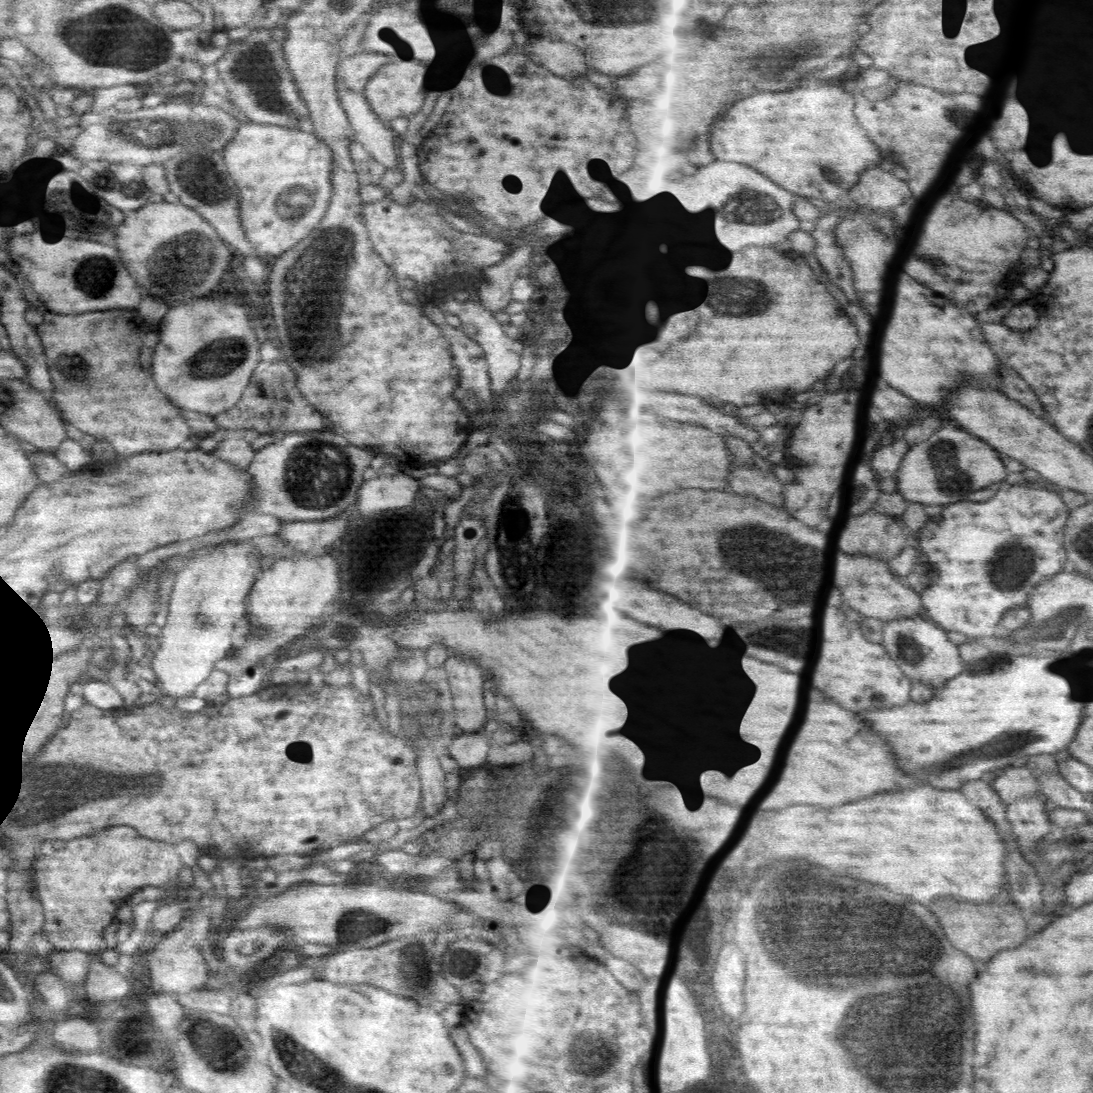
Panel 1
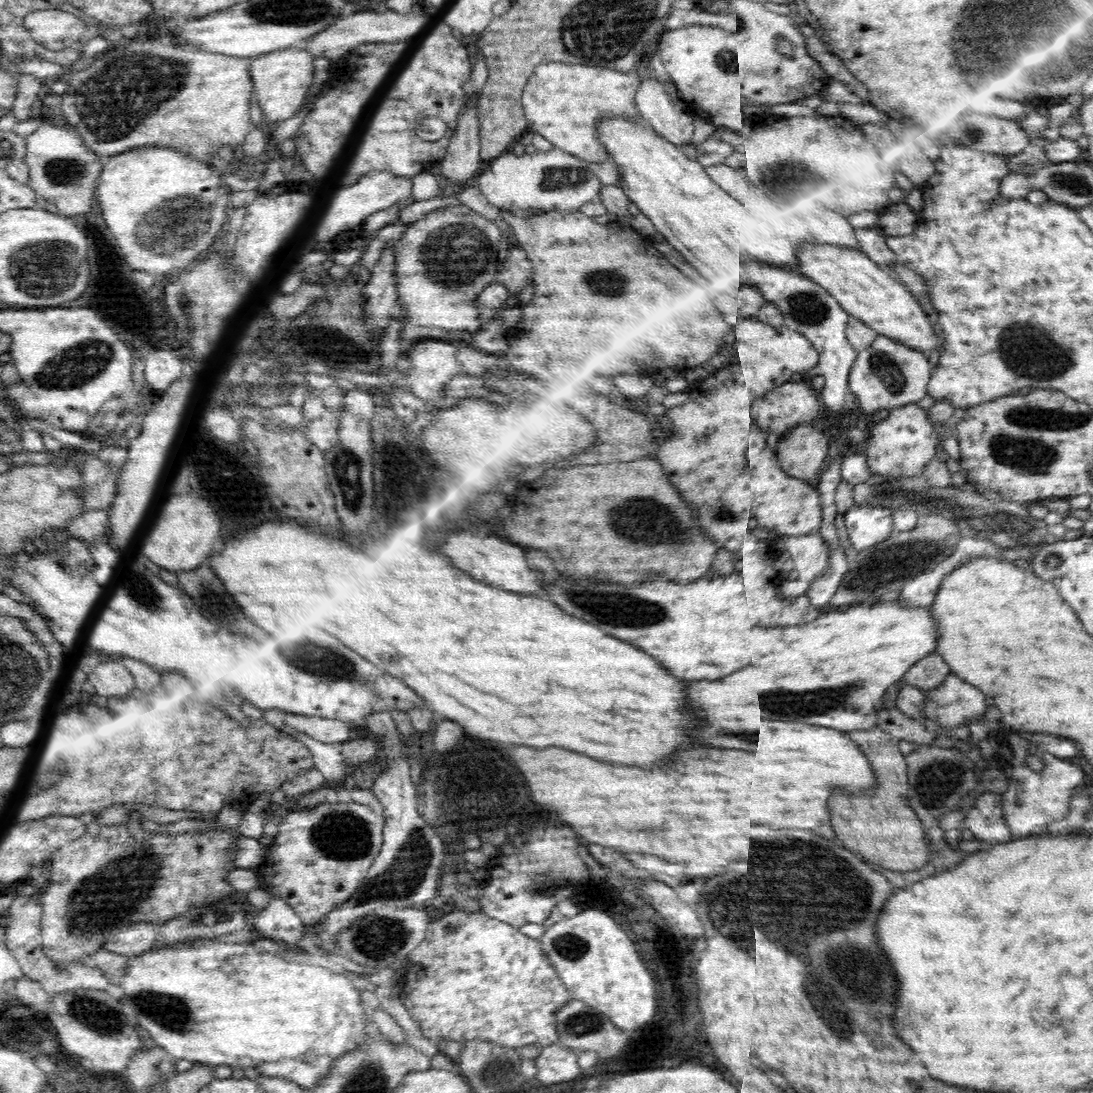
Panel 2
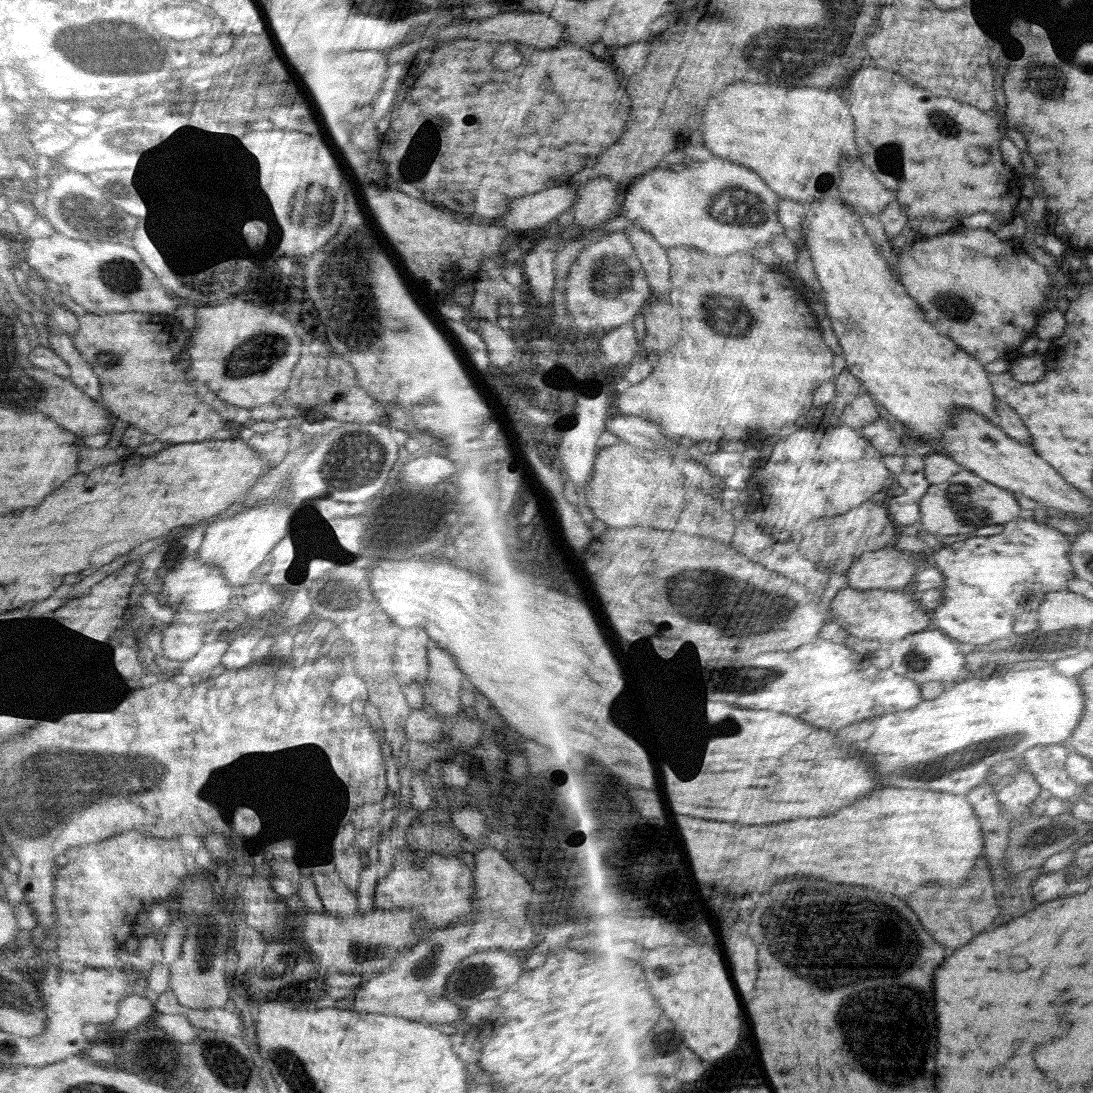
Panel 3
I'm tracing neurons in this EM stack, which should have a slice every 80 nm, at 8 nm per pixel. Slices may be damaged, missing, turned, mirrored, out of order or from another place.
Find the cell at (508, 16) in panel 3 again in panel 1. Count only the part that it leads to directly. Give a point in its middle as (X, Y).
(561, 59)

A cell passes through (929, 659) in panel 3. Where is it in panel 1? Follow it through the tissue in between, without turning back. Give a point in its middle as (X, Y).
(919, 645)

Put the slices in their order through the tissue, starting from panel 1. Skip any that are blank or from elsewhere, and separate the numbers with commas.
1, 3, 2

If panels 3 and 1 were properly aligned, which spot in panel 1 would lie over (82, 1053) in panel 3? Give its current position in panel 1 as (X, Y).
(54, 1032)

